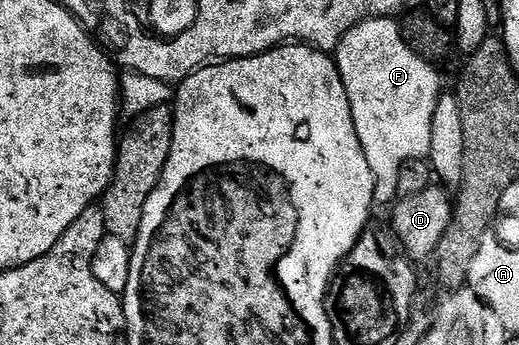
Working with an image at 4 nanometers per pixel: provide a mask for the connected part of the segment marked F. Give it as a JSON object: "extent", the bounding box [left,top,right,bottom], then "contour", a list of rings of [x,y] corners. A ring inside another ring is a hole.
{"extent":[336,16,443,181],"contour":[[[384,16],[360,21],[338,44],[336,63],[346,87],[362,152],[375,177],[379,181],[393,181],[403,166],[414,162],[410,160],[425,161],[432,146],[432,118],[436,114],[436,102],[443,88],[438,81],[438,72],[433,68],[435,65],[418,56],[405,44],[399,21]]]}

